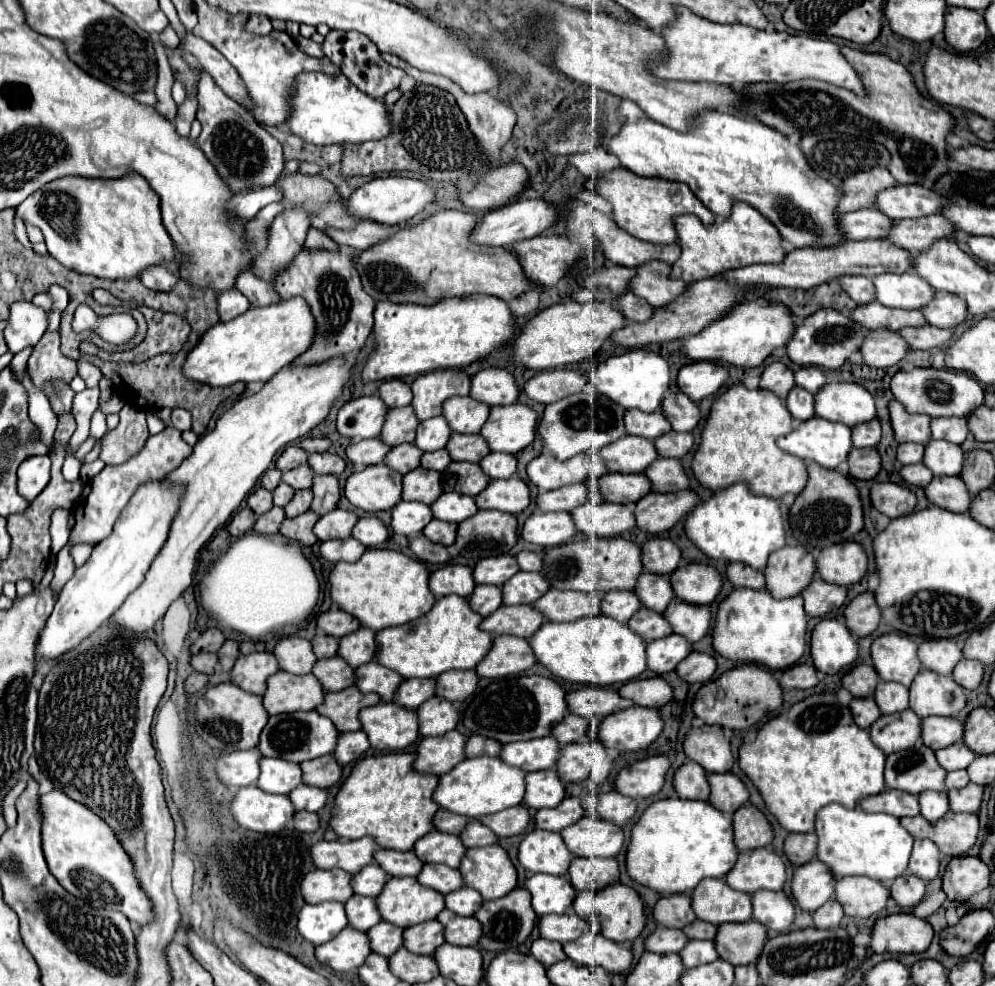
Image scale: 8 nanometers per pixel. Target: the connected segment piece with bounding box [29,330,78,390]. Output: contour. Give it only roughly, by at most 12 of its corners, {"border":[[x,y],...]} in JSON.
{"border":[[45,332],[29,358],[29,376],[41,386],[71,382],[77,362],[59,350],[59,332]]}

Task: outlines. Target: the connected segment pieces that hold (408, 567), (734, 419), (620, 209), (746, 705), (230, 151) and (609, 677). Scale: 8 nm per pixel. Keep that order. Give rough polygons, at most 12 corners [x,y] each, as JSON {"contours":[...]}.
{"contours":[[[367,548],[329,572],[331,600],[383,630],[435,604],[423,562]],[[729,386],[711,406],[691,470],[709,490],[799,494],[805,462],[775,440],[783,400]],[[627,168],[597,180],[617,226],[631,236],[677,242],[675,216],[711,210],[681,182]],[[733,668],[703,684],[693,712],[745,730],[783,704],[773,674]],[[207,72],[199,148],[235,194],[273,186],[281,144]],[[607,616],[543,622],[555,678],[609,686],[645,670],[645,642]]]}

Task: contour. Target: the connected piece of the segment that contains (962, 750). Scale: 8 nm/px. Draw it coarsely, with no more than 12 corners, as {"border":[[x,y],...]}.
{"border":[[963,742],[937,750],[939,766],[961,770],[975,760]]}

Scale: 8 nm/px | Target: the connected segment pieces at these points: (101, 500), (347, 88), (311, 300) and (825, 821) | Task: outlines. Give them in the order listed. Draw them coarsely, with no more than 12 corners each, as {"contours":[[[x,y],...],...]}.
{"contours":[[[173,426],[149,436],[85,490],[71,544],[111,534],[131,494],[173,472],[193,448]],[[343,74],[297,78],[291,134],[363,144],[391,132],[387,106]],[[301,248],[277,274],[281,300],[317,320],[317,364],[363,348],[375,300],[355,252]],[[827,804],[817,858],[839,878],[893,882],[913,838],[899,818]]]}

